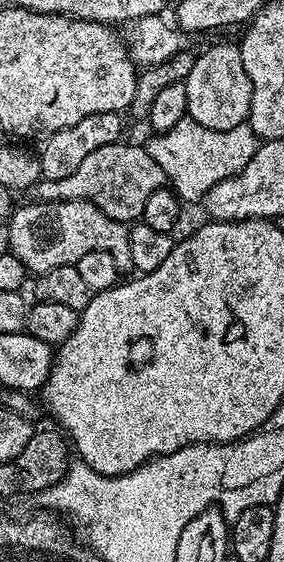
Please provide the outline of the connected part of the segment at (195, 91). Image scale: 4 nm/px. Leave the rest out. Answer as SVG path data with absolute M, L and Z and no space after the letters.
M238 43L217 44L198 53L185 81L187 116L209 130L233 130L251 115L251 83L241 62Z

